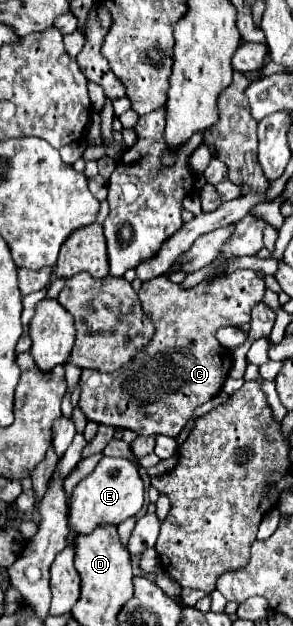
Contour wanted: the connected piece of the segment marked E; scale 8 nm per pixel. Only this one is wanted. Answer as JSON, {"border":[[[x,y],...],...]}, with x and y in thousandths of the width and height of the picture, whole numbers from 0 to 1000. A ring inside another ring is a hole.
{"border":[[[352,730],[324,752],[283,765],[256,784],[249,784],[249,800],[242,800],[242,839],[270,855],[311,851],[324,839],[358,839],[386,835],[406,839],[447,823],[468,823],[488,810],[488,791],[495,791],[495,775],[474,759],[474,746],[427,730]]]}

